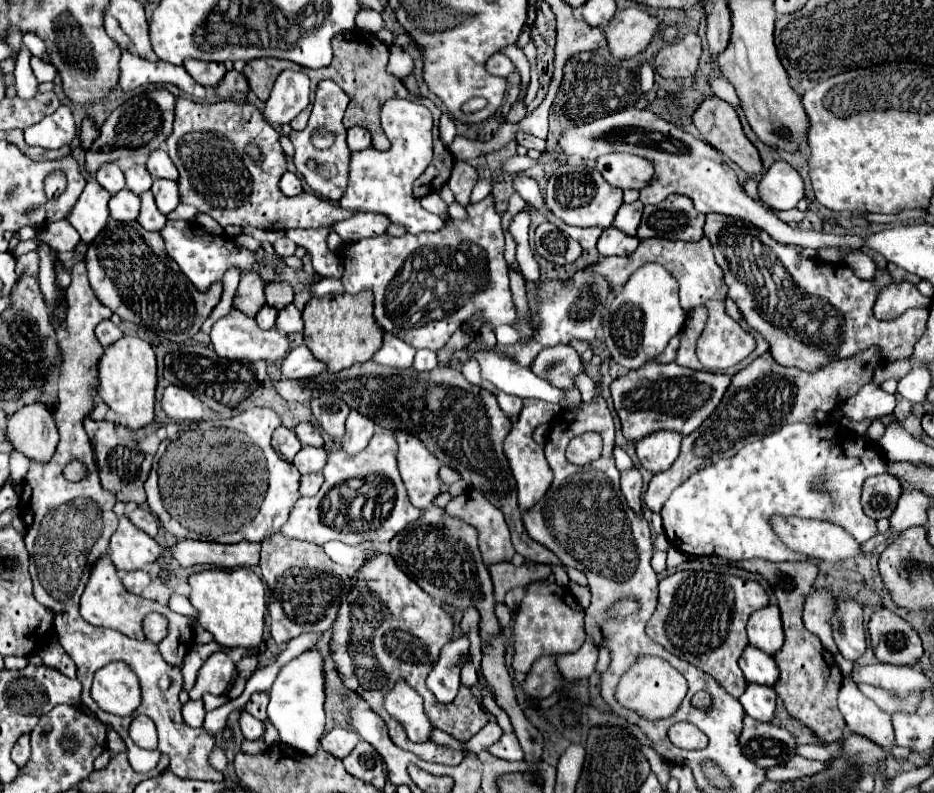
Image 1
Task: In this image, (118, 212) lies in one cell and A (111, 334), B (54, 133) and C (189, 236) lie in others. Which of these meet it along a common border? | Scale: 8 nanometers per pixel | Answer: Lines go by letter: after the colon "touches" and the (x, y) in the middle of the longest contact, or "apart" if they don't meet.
A: apart
B: apart
C: apart

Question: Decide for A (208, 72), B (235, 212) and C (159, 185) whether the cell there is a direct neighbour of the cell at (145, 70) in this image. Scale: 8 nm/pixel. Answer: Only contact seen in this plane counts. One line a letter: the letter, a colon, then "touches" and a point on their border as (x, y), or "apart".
A: touches (194, 79)
B: touches (192, 97)
C: apart

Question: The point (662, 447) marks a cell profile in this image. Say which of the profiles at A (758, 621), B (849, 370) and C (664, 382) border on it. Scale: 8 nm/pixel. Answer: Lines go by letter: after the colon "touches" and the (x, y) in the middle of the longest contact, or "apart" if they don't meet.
A: apart
B: touches (674, 460)
C: touches (658, 431)

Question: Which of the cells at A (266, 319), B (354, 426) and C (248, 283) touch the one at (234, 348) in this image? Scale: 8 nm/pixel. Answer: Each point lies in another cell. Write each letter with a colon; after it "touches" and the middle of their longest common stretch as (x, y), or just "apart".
A: touches (261, 327)
B: apart
C: touches (243, 311)

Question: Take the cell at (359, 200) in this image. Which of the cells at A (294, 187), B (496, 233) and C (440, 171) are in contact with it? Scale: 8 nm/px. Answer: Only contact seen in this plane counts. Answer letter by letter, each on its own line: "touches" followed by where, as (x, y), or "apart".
A: apart
B: touches (428, 231)
C: touches (420, 176)

